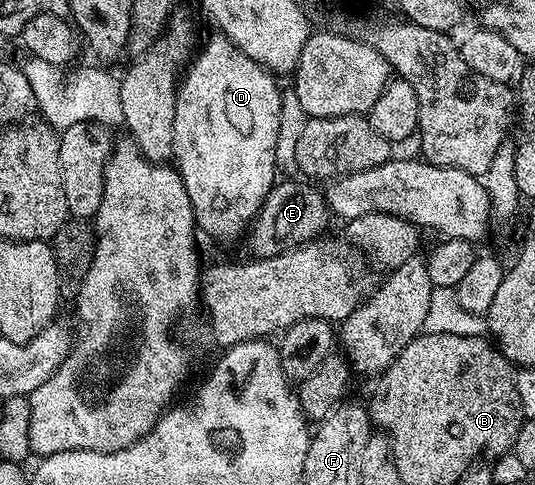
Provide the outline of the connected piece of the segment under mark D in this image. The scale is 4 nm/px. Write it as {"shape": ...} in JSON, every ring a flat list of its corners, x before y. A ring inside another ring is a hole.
{"shape":[[218,33,212,36,203,48,198,48,179,80,179,90,175,92,171,153,174,166,189,193,191,207,195,210,196,228,202,234,204,231,223,243,231,243,246,236,251,220,277,182,275,146,281,129,283,91,275,84,278,83,276,76,253,57,237,49,233,41]]}

